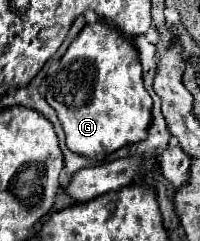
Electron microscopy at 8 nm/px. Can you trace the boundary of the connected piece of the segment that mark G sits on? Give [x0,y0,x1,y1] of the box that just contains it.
[46,23,152,161]

